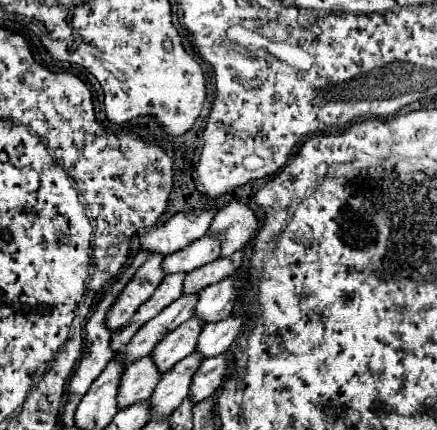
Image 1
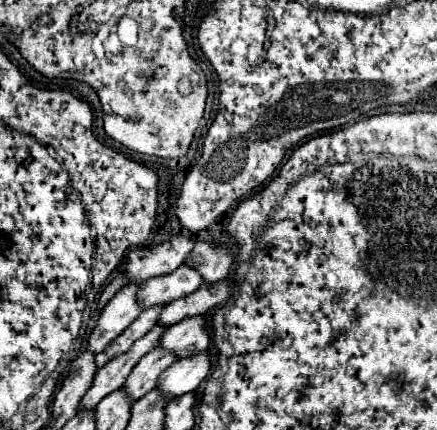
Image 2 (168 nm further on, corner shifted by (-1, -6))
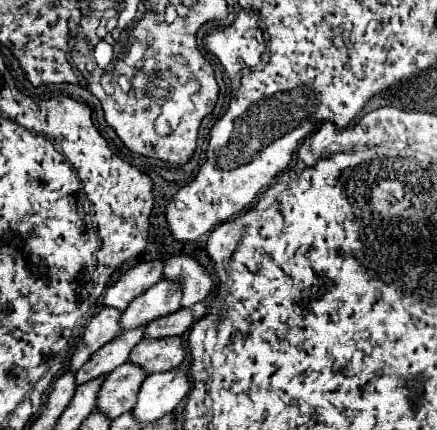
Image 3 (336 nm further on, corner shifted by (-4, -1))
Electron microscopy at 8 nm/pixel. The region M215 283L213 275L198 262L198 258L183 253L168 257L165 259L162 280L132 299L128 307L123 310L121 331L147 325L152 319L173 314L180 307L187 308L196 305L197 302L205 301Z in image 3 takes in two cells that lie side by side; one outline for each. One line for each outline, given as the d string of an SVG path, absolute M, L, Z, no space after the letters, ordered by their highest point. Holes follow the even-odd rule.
M183 253L165 259L163 278L181 284L182 308L205 301L216 283L213 275L198 262L198 258Z
M163 278L154 286L144 290L128 303L121 318L121 331L147 325L152 319L173 314L181 307L181 284Z

